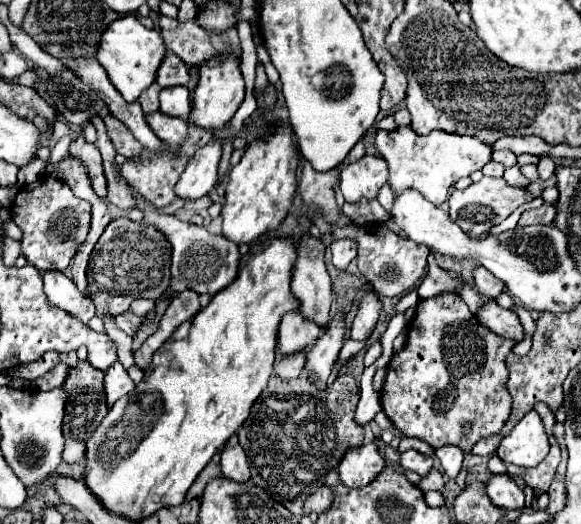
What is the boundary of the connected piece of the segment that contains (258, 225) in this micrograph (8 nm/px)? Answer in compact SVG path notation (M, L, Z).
M287 127L269 139L253 141L239 165L231 167L229 183L225 191L225 203L221 209L223 229L221 233L237 243L251 245L259 237L263 237L269 229L277 229L289 213L293 203L293 195L297 191L297 153L293 145L293 137Z

